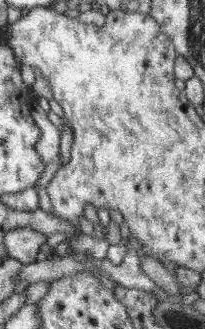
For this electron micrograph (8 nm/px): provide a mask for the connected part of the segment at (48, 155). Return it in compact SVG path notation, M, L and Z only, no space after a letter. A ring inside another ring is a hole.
M36 105L36 110L32 112L32 118L36 121L36 126L40 128L40 140L36 144L36 151L44 165L56 162L60 154L60 135L61 132L48 120L47 113Z

